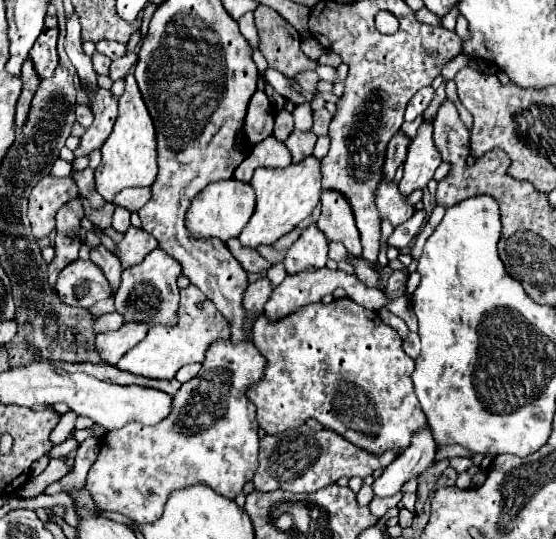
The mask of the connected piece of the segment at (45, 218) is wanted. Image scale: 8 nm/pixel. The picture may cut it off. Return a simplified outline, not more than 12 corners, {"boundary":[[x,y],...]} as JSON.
{"boundary":[[43,177],[29,195],[37,239],[55,231],[55,213],[77,197],[73,177]]}

